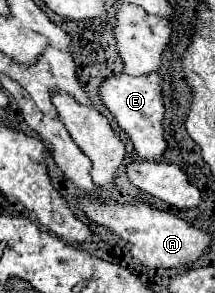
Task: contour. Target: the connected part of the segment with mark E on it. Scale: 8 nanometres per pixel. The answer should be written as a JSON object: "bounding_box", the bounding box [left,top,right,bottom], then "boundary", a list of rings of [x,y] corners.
{"bounding_box":[97,72,167,160],"boundary":[[[123,72],[119,76],[103,80],[97,92],[101,96],[101,104],[115,116],[119,128],[129,136],[135,154],[143,160],[159,160],[167,148],[167,142],[163,138],[163,126],[161,126],[165,106],[161,100],[159,74],[145,74],[135,78]]]}

